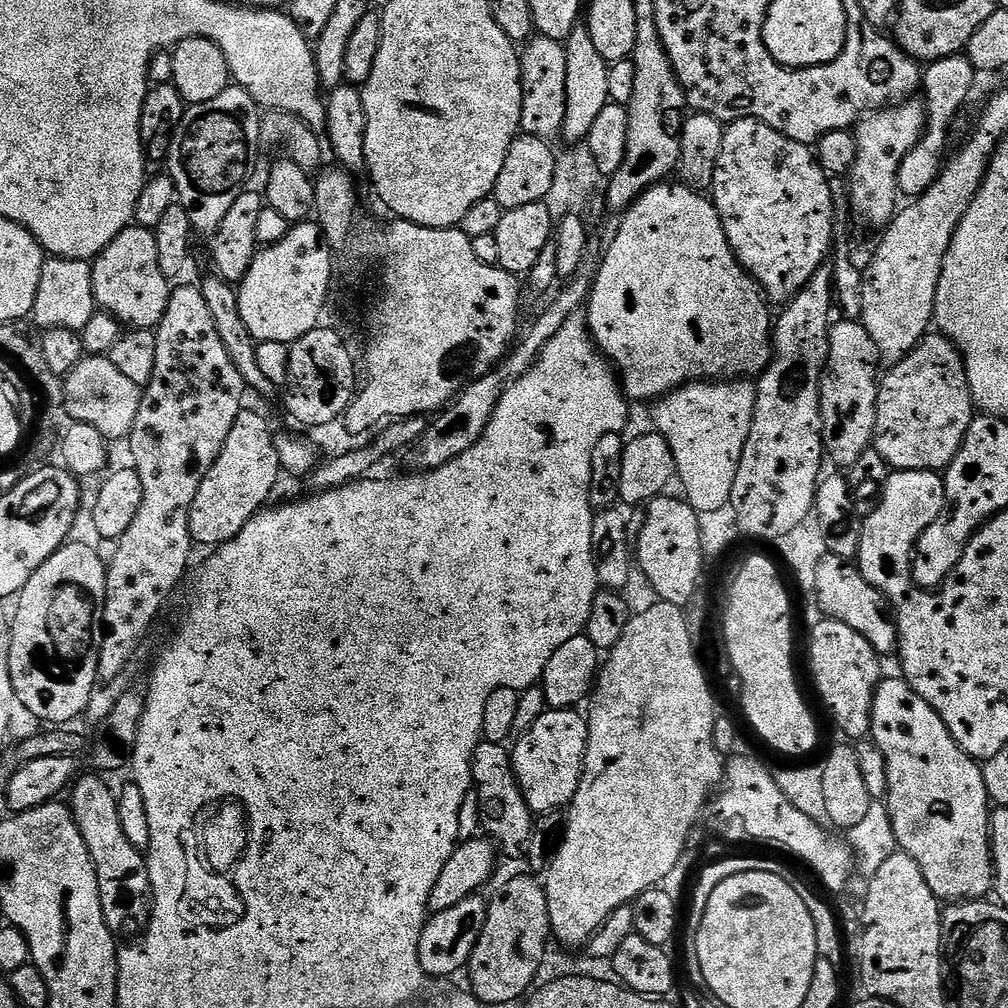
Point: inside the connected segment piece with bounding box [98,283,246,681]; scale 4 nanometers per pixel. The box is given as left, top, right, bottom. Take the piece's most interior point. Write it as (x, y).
(186, 412)

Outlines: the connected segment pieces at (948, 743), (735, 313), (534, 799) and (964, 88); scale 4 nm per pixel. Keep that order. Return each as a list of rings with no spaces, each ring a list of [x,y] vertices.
[[[884,678],[881,679],[880,685],[876,687],[870,736],[878,746],[878,750],[882,750],[882,754],[886,758],[886,774],[888,775],[886,805],[890,822],[893,823],[897,849],[910,854],[910,858],[914,858],[914,862],[918,862],[918,870],[922,870],[922,875],[926,878],[926,886],[930,886],[930,890],[934,890],[934,894],[942,902],[963,902],[987,897],[994,888],[994,865],[992,863],[992,812],[990,811],[983,767],[960,749],[958,742],[954,742],[946,722],[942,722],[942,718],[938,718],[934,709],[903,678],[897,678],[897,680]]]
[[[661,182],[638,197],[619,217],[620,229],[604,256],[604,261],[596,268],[596,279],[586,303],[588,330],[596,347],[614,365],[618,373],[619,383],[629,401],[650,400],[656,402],[668,393],[682,388],[684,385],[697,382],[719,382],[725,378],[756,378],[772,361],[772,332],[774,329],[773,313],[768,313],[769,301],[760,290],[759,284],[752,279],[751,274],[740,265],[730,242],[726,238],[726,230],[722,230],[722,218],[712,205],[707,195],[695,192],[679,182]]]
[[[545,710],[542,718],[511,745],[514,774],[533,813],[556,812],[571,805],[584,773],[588,721],[576,710]]]
[[[964,54],[947,56],[927,65],[922,76],[922,96],[928,120],[925,124],[925,133],[899,167],[899,190],[903,197],[916,199],[924,194],[940,176],[946,162],[944,152],[952,124],[969,98],[974,86],[974,78],[977,79],[977,76],[973,64]]]

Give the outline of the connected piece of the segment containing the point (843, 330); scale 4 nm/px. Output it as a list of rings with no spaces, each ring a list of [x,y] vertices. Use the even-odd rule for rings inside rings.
[[[837,319],[833,323],[828,333],[828,361],[824,363],[824,377],[820,379],[820,413],[824,423],[824,450],[827,459],[840,467],[837,469],[851,470],[864,451],[873,447],[880,393],[876,367],[881,364],[874,338],[870,338],[859,319]]]

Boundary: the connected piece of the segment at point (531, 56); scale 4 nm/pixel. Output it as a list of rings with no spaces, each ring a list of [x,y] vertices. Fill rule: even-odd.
[[[542,35],[527,41],[520,57],[520,73],[524,87],[521,129],[527,135],[547,141],[551,141],[552,136],[559,137],[566,118],[566,50],[563,43]]]

